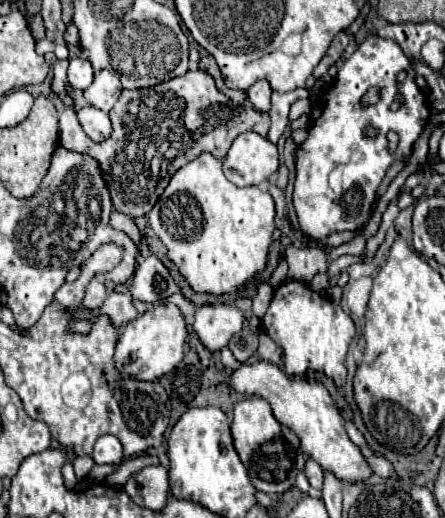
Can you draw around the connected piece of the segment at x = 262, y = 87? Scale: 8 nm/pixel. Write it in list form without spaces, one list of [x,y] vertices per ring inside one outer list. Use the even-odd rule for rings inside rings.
[[[257,80],[247,90],[247,98],[257,110],[269,112],[269,108],[271,108],[271,86],[269,86],[269,82],[267,80]]]

